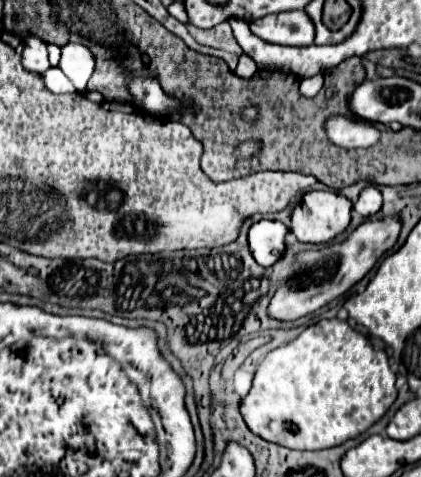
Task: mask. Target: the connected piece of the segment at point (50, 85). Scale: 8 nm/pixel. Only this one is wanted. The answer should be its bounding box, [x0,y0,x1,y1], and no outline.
[41,67,77,93]

